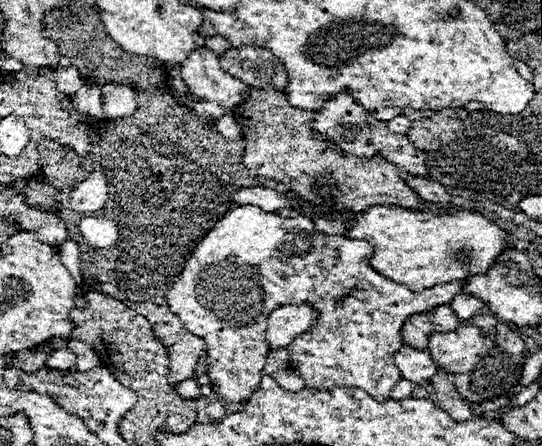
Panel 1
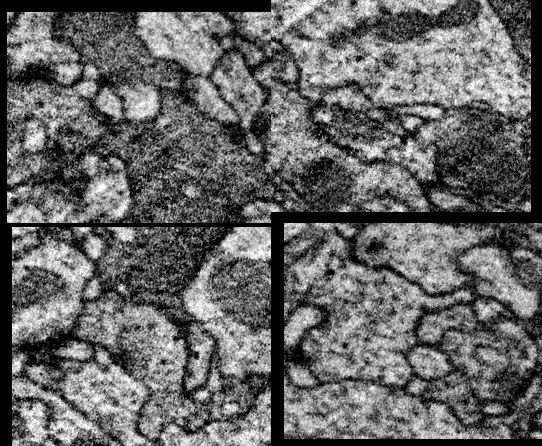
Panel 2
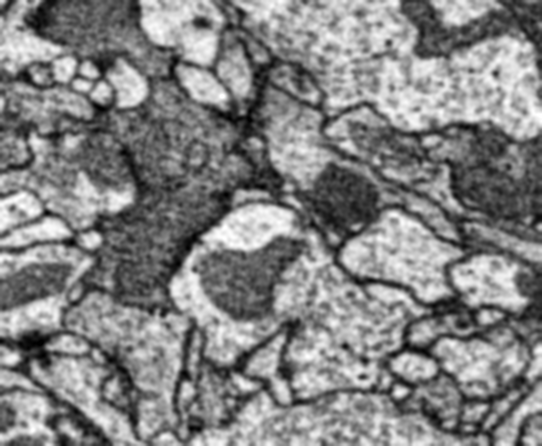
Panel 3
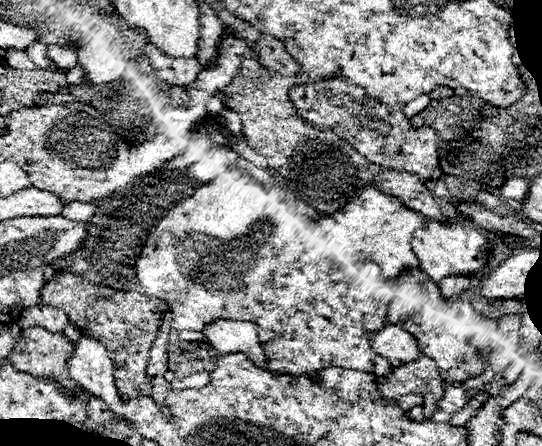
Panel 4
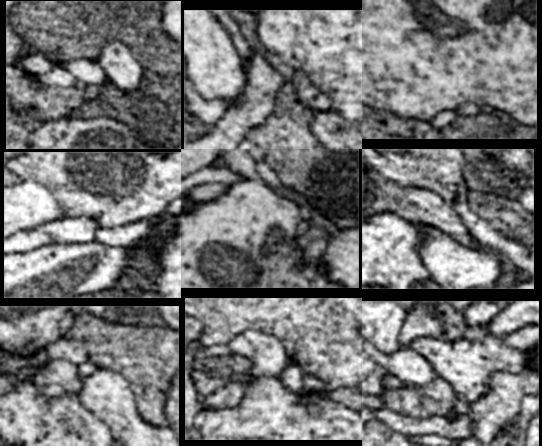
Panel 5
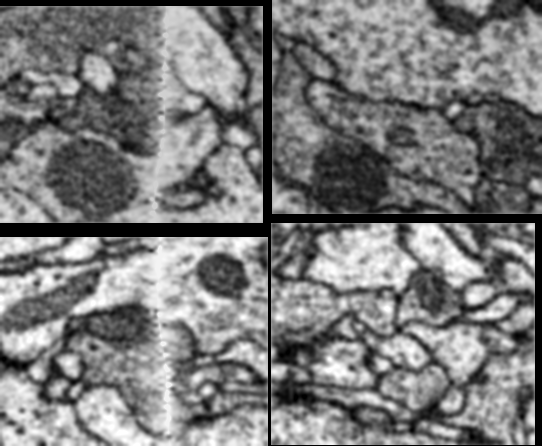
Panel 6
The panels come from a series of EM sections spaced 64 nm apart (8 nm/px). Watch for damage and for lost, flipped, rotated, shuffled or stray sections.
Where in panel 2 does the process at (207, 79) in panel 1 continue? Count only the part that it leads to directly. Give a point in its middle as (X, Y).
(233, 78)

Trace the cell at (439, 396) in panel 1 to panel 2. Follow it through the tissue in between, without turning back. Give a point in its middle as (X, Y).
(455, 390)

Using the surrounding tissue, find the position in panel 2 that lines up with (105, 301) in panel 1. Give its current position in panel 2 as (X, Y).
(124, 298)

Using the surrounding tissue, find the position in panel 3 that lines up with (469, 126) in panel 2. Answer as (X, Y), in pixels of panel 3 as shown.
(475, 149)

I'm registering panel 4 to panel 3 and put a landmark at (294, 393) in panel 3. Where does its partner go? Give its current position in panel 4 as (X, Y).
(275, 363)

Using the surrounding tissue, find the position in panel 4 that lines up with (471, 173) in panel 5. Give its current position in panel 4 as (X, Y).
(449, 156)

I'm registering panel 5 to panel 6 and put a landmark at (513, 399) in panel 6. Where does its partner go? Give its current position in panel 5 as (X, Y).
(516, 412)

